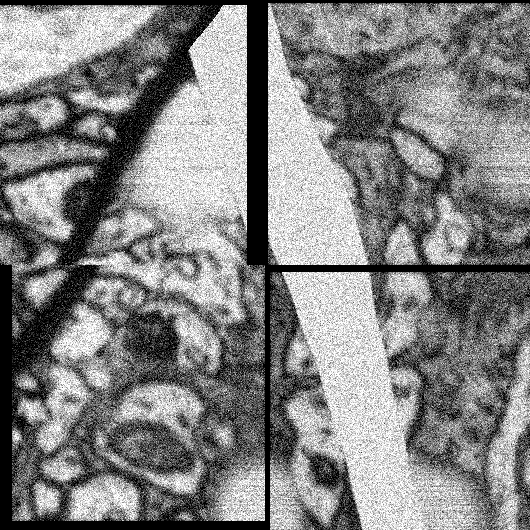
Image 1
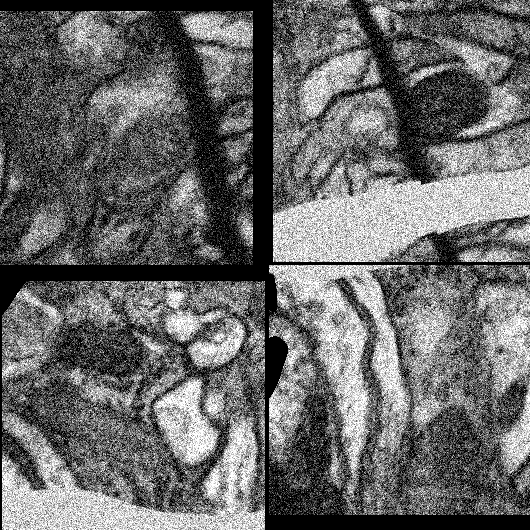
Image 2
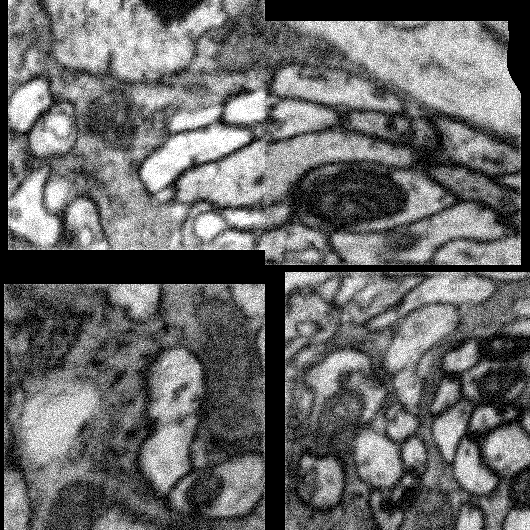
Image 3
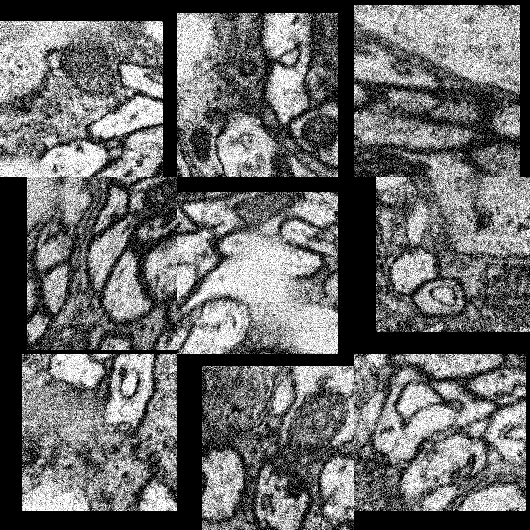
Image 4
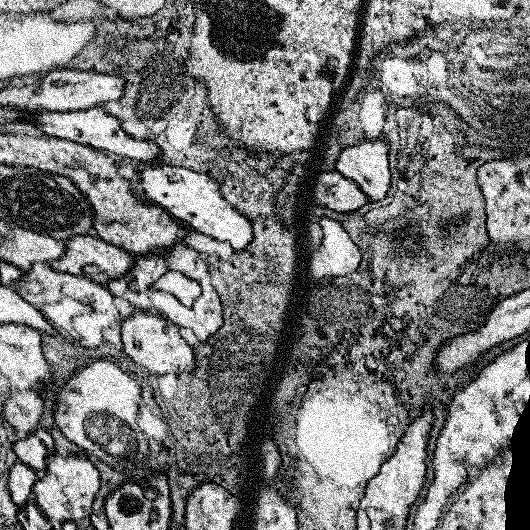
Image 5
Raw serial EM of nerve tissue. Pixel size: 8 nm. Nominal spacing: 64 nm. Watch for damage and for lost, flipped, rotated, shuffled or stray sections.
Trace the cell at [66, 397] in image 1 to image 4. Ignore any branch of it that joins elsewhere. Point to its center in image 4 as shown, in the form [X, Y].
[221, 328]

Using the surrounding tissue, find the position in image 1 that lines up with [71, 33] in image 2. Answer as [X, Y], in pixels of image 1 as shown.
[204, 334]

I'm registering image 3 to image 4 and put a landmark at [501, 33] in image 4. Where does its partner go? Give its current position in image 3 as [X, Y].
[458, 62]

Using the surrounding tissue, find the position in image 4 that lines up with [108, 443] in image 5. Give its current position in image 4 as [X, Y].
[322, 423]

